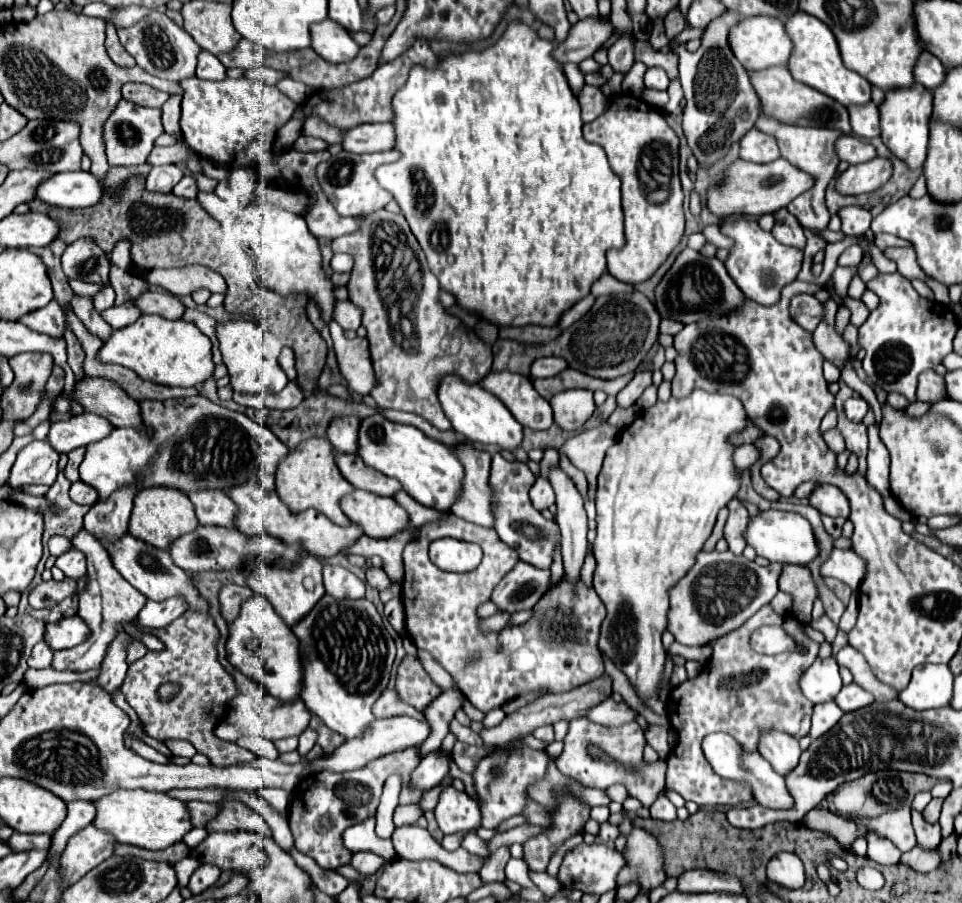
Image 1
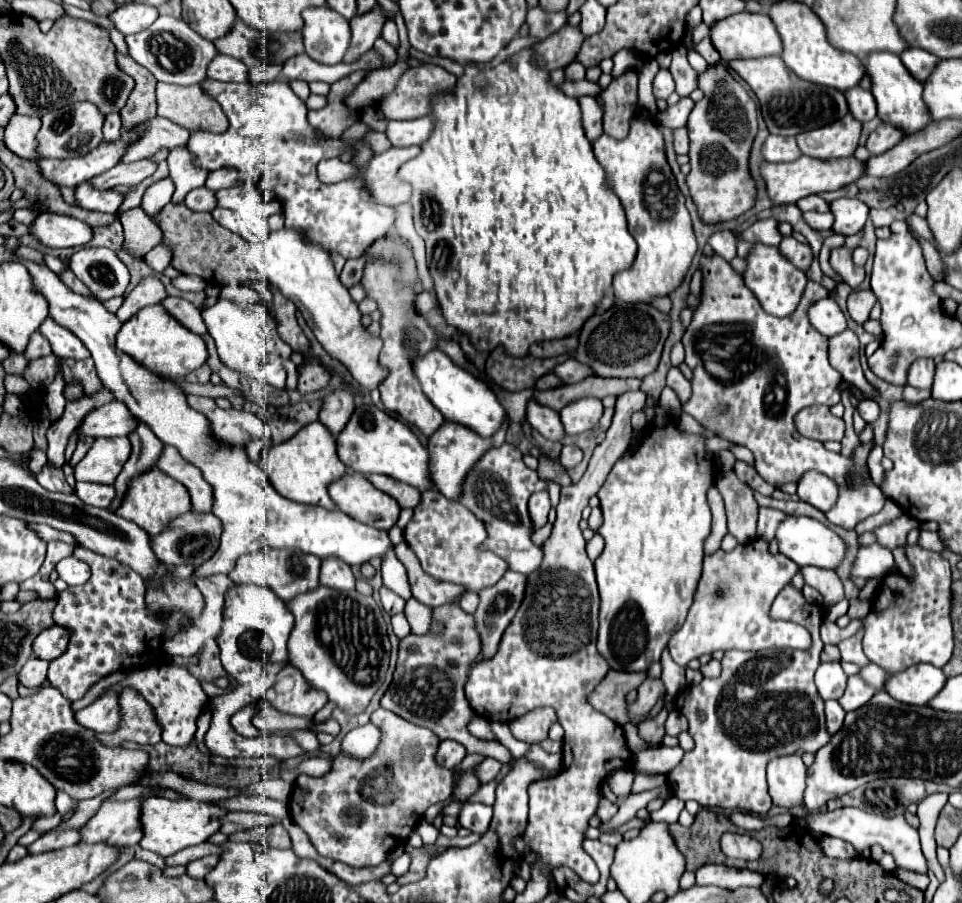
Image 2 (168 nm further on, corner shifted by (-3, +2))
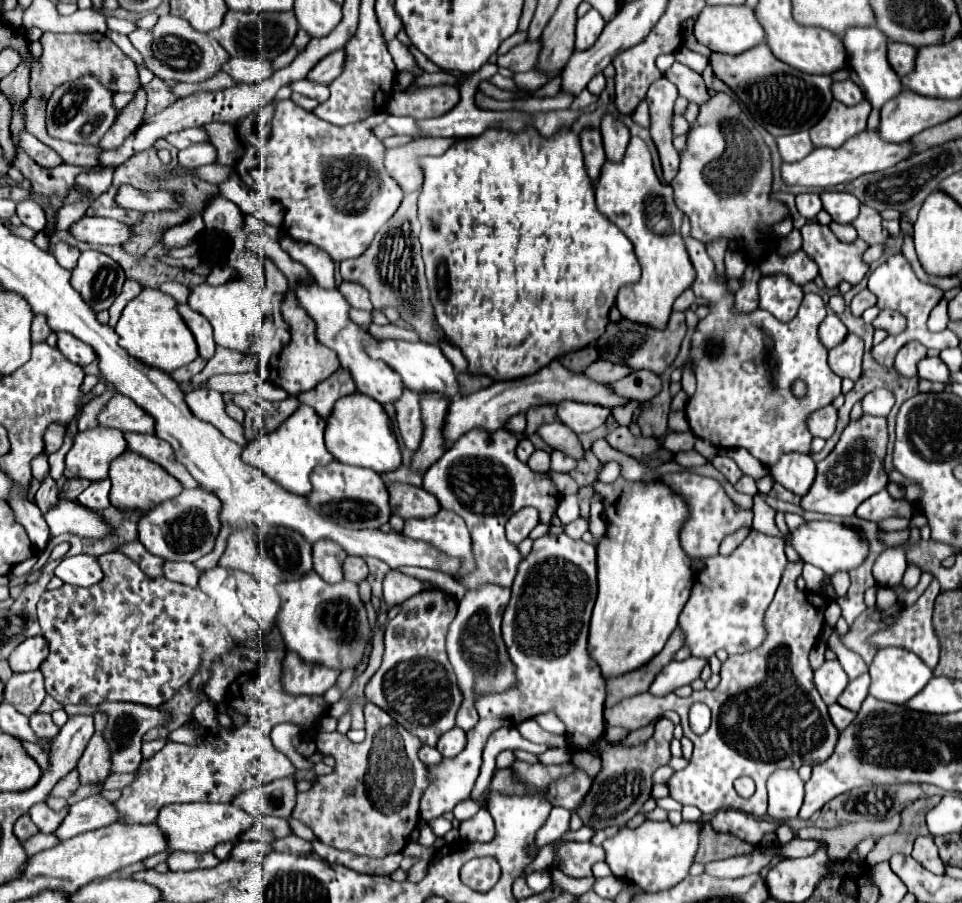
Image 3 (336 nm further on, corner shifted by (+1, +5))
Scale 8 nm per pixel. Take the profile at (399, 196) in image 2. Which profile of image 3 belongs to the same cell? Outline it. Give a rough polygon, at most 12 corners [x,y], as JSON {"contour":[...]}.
{"contour":[[412,139],[386,149],[384,167],[404,193],[424,177],[416,159],[440,155],[456,139]]}

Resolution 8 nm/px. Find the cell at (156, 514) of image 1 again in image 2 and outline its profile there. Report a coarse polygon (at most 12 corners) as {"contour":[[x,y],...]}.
{"contour":[[154,466],[128,484],[116,514],[150,536],[190,506],[186,486]]}

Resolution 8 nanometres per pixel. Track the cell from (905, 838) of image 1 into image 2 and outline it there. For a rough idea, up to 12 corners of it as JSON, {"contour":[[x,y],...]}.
{"contour":[[860,808],[806,812],[812,832],[858,856],[880,844],[896,868],[928,874],[918,830],[904,816]]}

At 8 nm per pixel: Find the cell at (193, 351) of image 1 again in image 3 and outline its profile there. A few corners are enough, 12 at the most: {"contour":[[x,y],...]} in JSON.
{"contour":[[144,289],[122,311],[118,345],[172,373],[198,357],[176,301]]}

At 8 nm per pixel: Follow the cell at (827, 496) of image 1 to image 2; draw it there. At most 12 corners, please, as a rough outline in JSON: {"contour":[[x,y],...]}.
{"contour":[[810,470],[796,484],[800,500],[826,512],[836,482]]}

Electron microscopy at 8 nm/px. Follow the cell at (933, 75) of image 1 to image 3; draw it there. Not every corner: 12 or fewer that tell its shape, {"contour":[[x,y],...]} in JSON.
{"contour":[[888,43],[888,61],[900,77],[912,73],[916,47]]}

